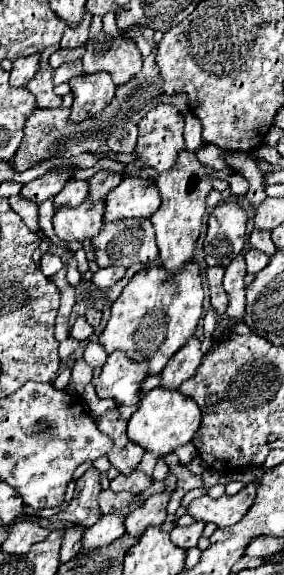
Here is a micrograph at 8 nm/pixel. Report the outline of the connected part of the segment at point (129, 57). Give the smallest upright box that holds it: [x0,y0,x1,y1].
[82,35,142,87]

